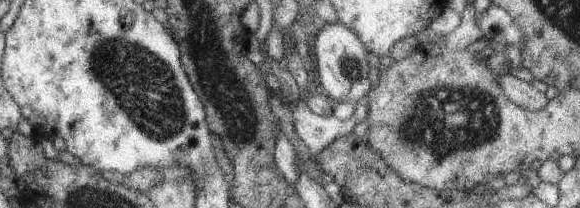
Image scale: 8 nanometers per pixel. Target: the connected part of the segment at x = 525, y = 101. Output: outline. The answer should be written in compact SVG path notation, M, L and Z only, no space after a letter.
M513 74L496 75L496 82L515 105L532 112L541 111L549 101L545 94L533 88L531 83L521 81Z

